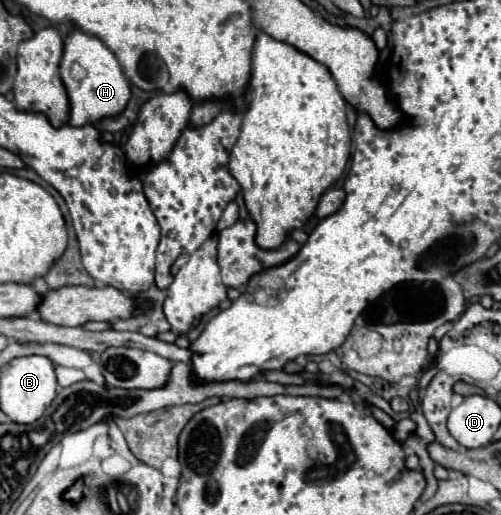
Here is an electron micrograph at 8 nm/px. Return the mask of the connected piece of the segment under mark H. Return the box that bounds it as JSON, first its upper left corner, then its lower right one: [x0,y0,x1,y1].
[59,31,131,127]

